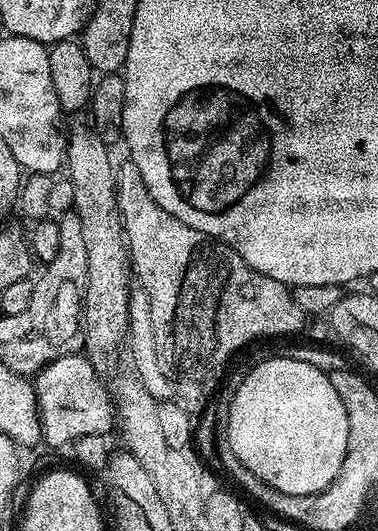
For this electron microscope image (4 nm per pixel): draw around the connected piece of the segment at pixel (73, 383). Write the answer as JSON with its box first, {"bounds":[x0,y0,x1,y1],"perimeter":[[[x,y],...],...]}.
{"bounds":[34,353,114,447],"perimeter":[[[71,353],[59,357],[44,365],[39,373],[35,374],[34,386],[36,392],[36,406],[40,412],[40,435],[43,444],[64,445],[70,447],[82,435],[108,435],[114,429],[114,401],[110,396],[110,389],[104,386],[101,374],[88,362],[87,356],[80,353]]]}

